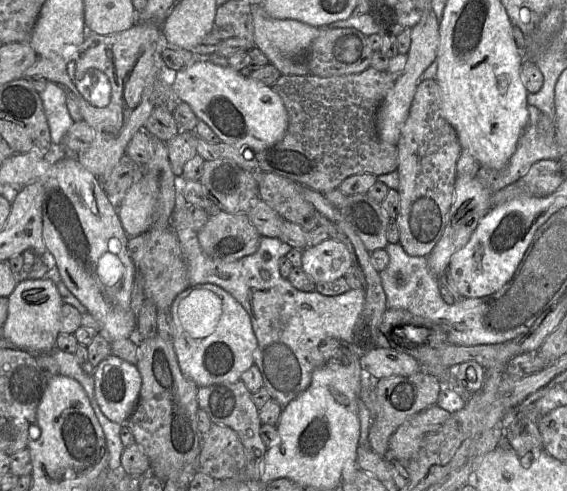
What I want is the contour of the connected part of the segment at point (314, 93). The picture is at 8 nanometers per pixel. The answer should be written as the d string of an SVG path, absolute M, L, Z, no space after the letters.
M370 67L359 74L332 77L281 74L271 88L280 96L287 110L288 128L281 141L255 153L261 171L288 178L322 194L337 189L346 178L353 175L379 176L397 171L397 148L380 139L377 130L377 114L398 76Z

